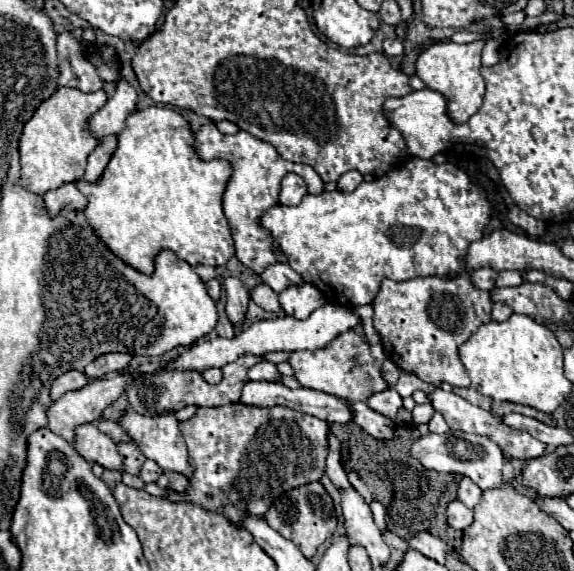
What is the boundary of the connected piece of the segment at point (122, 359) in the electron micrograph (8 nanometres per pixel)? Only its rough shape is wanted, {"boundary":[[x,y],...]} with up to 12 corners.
{"boundary":[[103,354],[85,368],[89,378],[127,368],[131,354]]}

